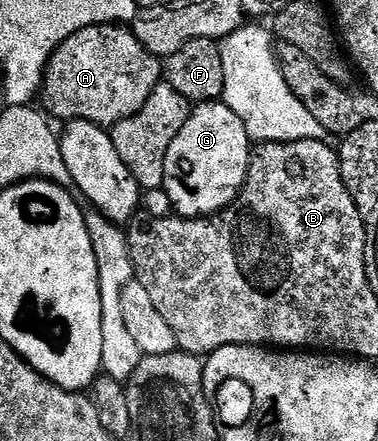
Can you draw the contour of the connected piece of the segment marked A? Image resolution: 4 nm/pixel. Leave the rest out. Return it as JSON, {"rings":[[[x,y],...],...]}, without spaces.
{"rings":[[[115,23],[93,24],[69,36],[54,51],[40,97],[46,103],[45,111],[55,121],[91,120],[113,126],[137,114],[163,80],[163,61],[142,45],[133,30]]]}

